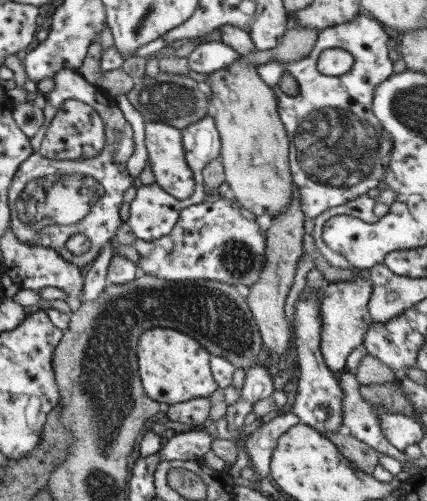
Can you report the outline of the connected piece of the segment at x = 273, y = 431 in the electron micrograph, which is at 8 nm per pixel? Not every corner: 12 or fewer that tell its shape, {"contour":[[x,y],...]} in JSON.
{"contour":[[279,412],[261,424],[245,442],[259,478],[269,474],[269,462],[277,440],[299,418],[293,412]]}

